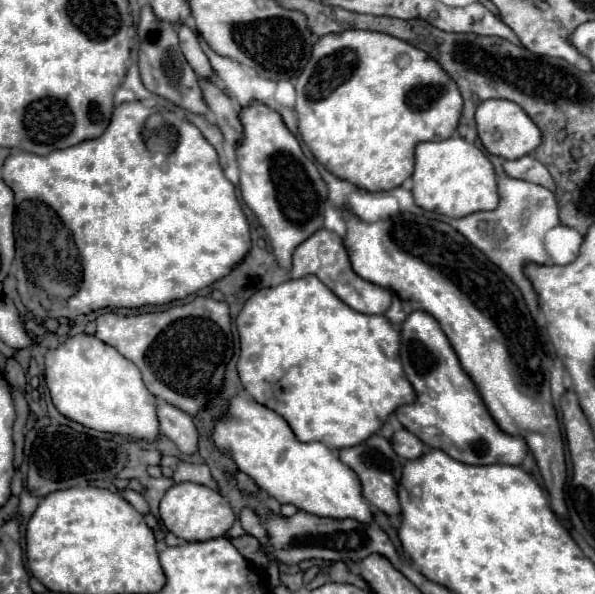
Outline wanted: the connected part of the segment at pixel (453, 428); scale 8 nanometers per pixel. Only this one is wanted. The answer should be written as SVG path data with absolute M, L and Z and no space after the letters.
M413 311L401 323L401 363L405 377L415 389L415 401L401 405L395 411L399 423L413 431L425 445L441 449L453 459L469 465L507 463L519 465L527 453L527 445L521 437L503 433L491 419L483 399L479 397L473 381L461 369L459 359L441 331L439 323L425 311Z

